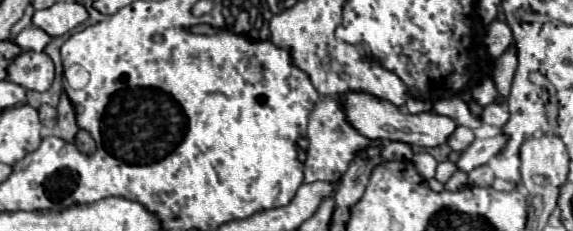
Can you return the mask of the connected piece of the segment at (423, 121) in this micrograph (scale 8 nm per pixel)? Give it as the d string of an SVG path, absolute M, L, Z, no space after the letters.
M349 92L343 98L343 106L347 112L347 120L351 122L353 128L357 128L357 132L361 132L363 136L375 140L399 140L399 142L407 142L411 146L421 146L421 148L433 148L439 144L445 144L447 138L455 132L457 124L455 120L447 118L447 116L439 116L435 112L423 112L423 114L401 114L393 104L379 100L371 94L365 92Z

